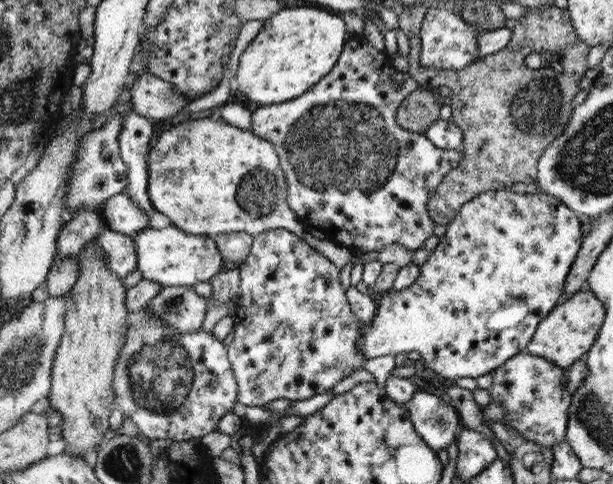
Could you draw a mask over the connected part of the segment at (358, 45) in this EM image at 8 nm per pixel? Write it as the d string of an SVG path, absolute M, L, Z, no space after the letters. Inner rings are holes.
M355 34L349 39L347 44L344 44L344 50L340 54L336 67L319 83L309 88L308 91L305 91L303 95L298 96L296 99L279 104L260 105L255 112L252 112L252 125L249 129L257 132L257 136L274 144L276 152L280 155L280 165L284 171L285 178L287 178L286 187L288 188L288 194L286 194L286 201L289 208L306 228L321 230L321 232L326 234L327 240L350 249L353 253L359 250L364 250L365 252L379 251L386 245L389 246L389 244L401 244L401 246L414 251L418 248L424 248L425 240L433 236L433 229L436 225L436 221L431 217L431 210L428 209L428 200L431 198L432 192L443 182L444 176L449 171L456 169L464 158L464 153L461 151L437 148L424 134L411 132L409 129L400 127L399 122L396 120L400 104L413 91L422 86L409 74L397 74L397 82L395 82L393 74L395 72L393 72L393 64L391 64L389 54L385 50L375 50L374 46L369 46L363 34Z

